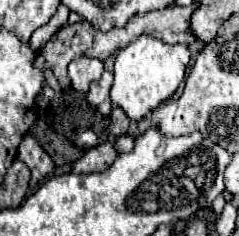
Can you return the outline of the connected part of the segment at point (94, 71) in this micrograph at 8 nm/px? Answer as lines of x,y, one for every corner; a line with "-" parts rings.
84,56
68,64
68,78
72,82
72,88
78,92
88,92
90,84
96,82
102,76
102,72
104,72
102,62
92,62

